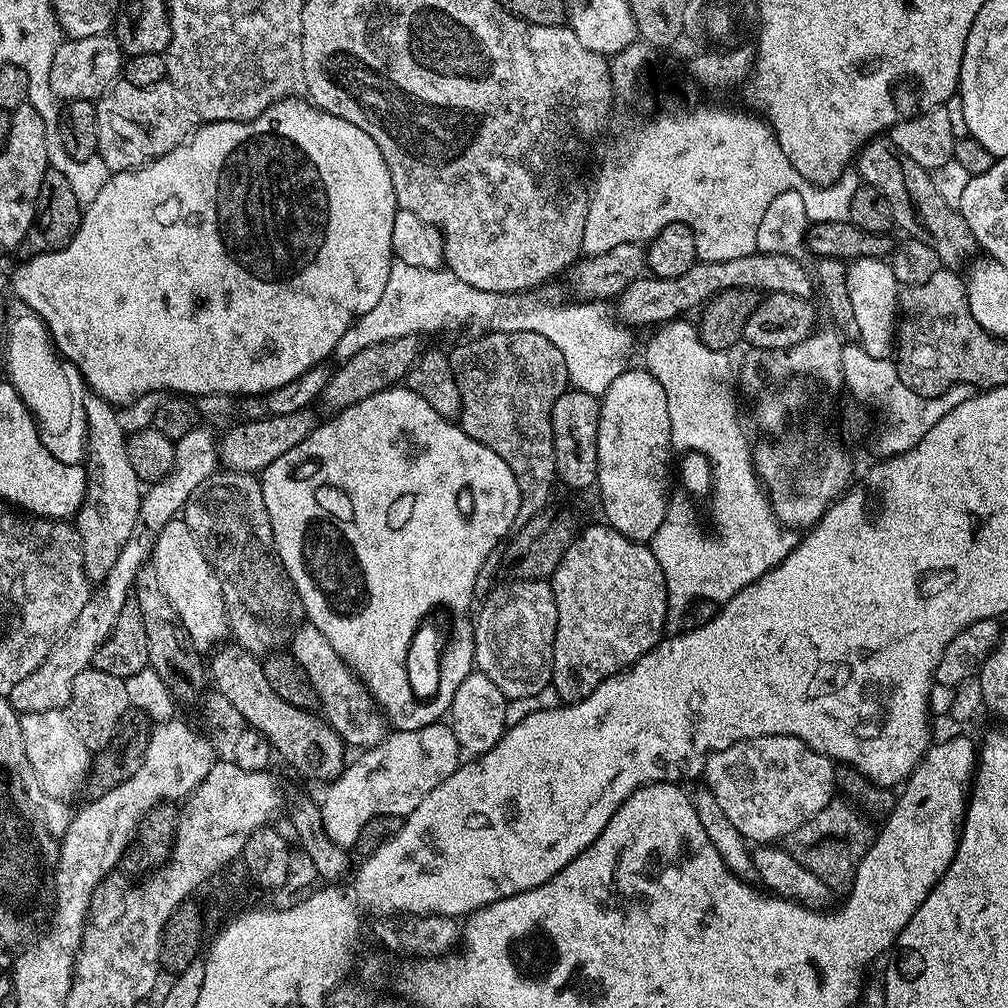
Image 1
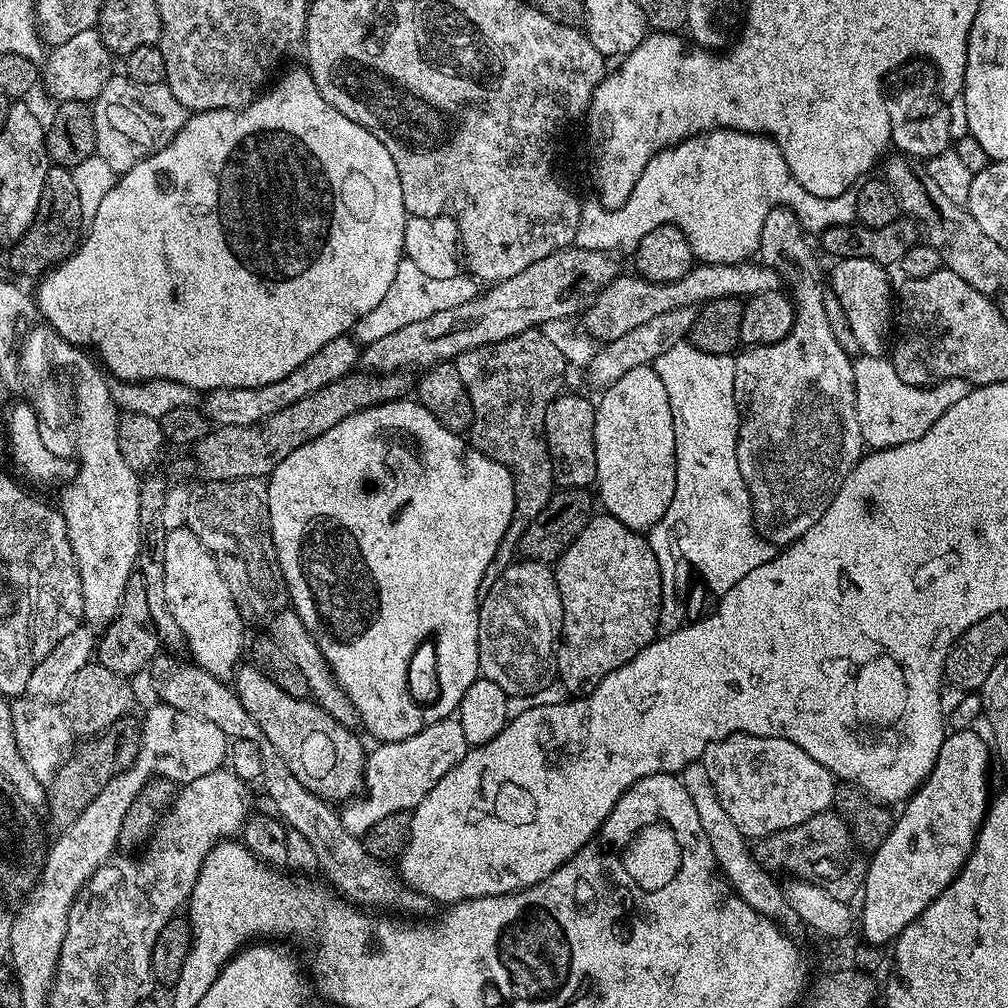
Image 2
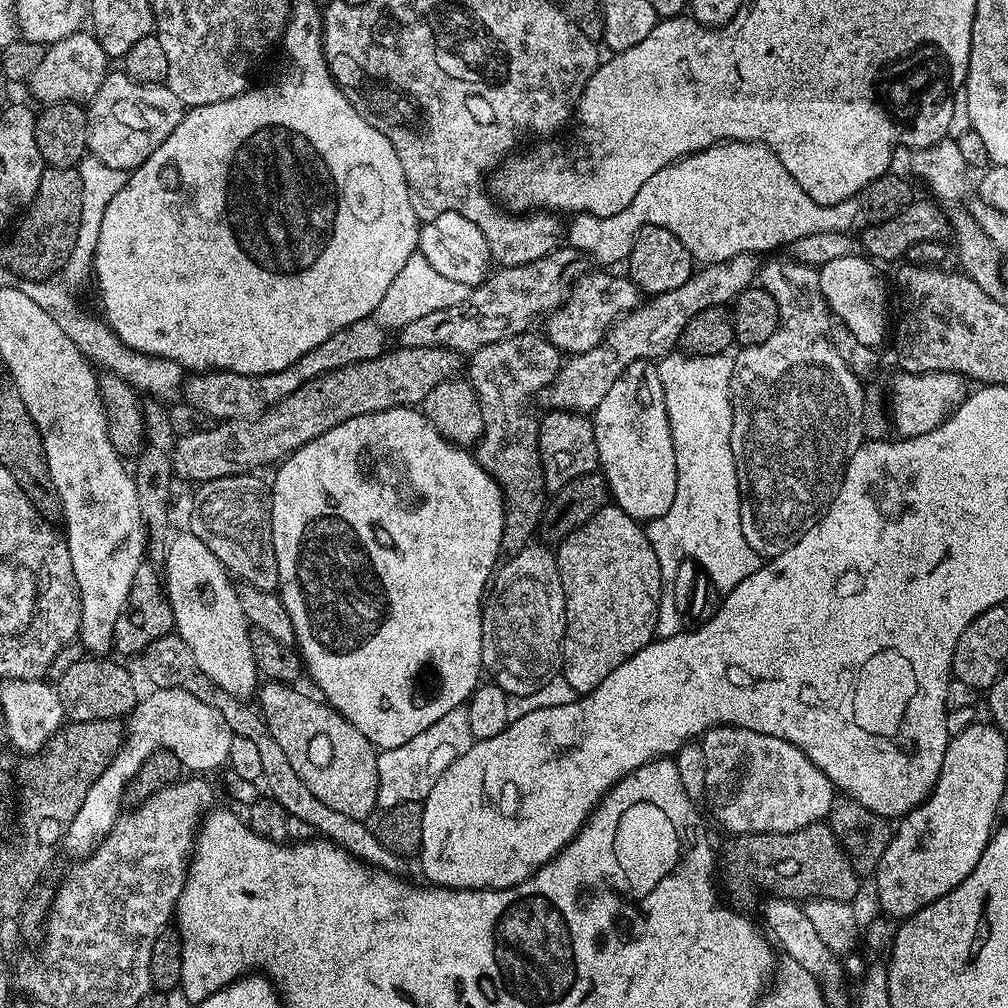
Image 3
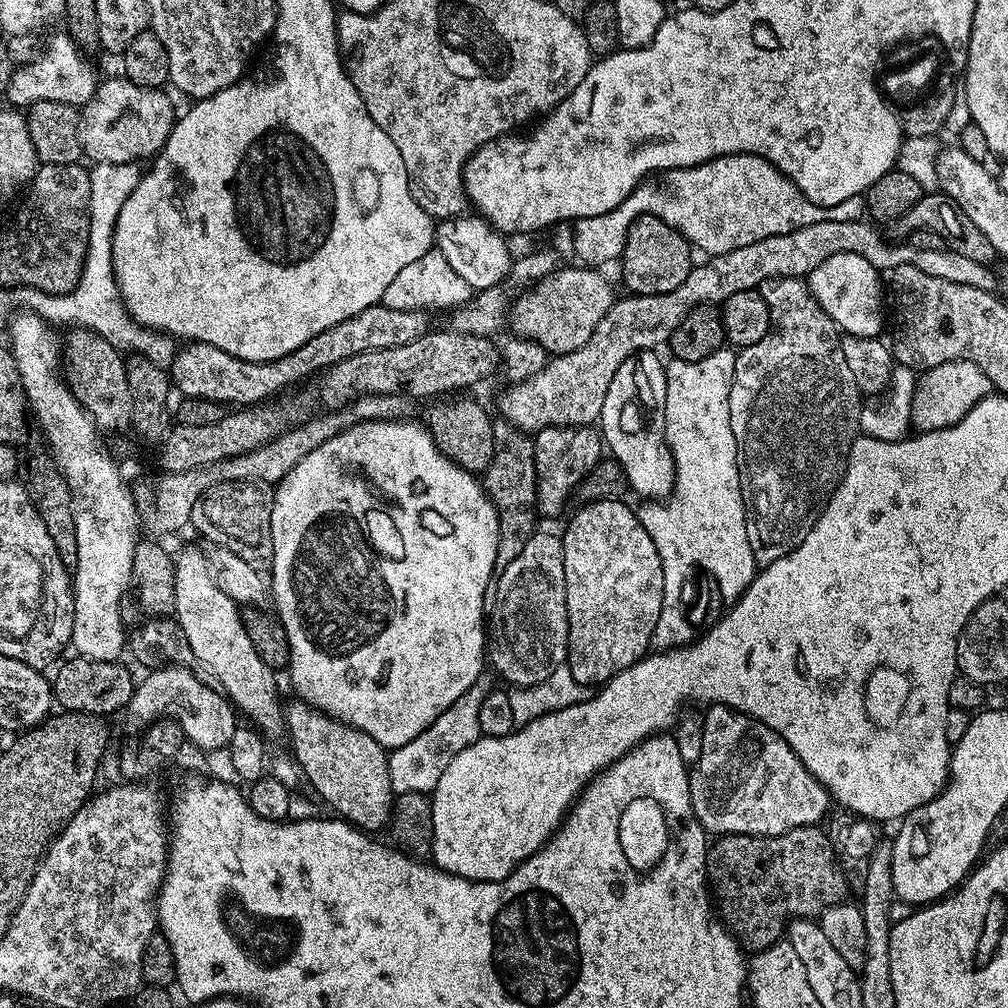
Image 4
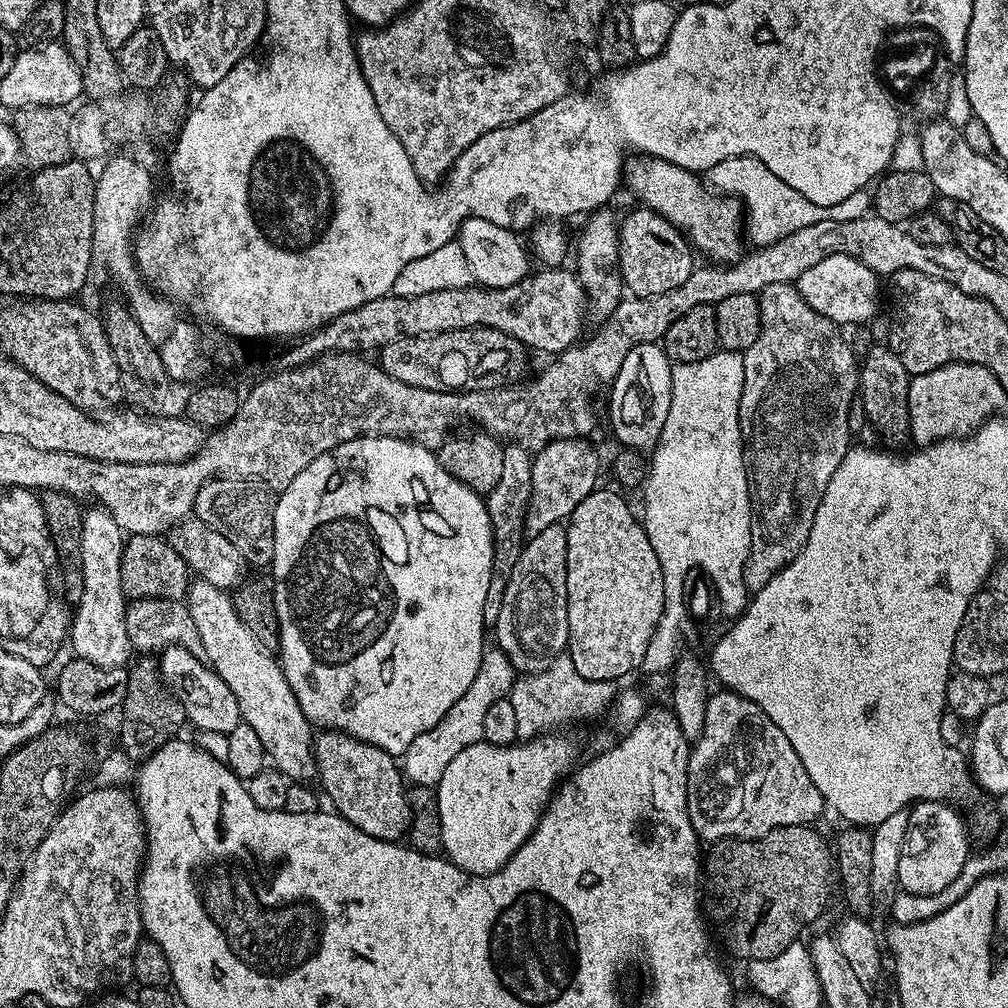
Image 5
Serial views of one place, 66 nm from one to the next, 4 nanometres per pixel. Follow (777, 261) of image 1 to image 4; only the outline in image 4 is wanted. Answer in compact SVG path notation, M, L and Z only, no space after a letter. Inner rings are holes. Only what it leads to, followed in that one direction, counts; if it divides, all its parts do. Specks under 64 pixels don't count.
M587 266L575 267L559 267L540 283L521 292L512 302L510 328L516 331L513 333L519 339L542 346L552 356L570 354L586 346L598 322L606 318L606 314L618 299L618 293L603 276L603 271Z

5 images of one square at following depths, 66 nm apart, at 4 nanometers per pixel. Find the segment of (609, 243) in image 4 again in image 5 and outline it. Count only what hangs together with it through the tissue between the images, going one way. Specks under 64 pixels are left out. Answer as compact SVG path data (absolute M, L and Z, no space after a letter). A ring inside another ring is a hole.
M735 156L718 162L718 166L706 173L706 180L717 193L735 196L740 201L746 213L746 236L753 240L753 245L763 246L782 239L786 234L794 234L794 226L798 226L798 222L792 222L792 214L788 214L786 206L782 206L784 188L772 173L766 172L757 164L757 159L753 156Z

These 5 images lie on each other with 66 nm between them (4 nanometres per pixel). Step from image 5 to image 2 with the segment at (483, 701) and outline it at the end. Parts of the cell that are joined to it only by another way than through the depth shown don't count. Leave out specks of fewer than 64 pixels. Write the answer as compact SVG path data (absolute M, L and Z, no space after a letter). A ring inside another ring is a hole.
M455 715L445 720L434 722L418 734L405 740L390 740L375 745L377 748L367 753L364 761L364 787L362 794L347 801L339 809L340 821L350 834L364 837L386 814L395 812L411 813L412 809L434 790L438 778L452 769L469 750L466 734L462 734L462 726Z

